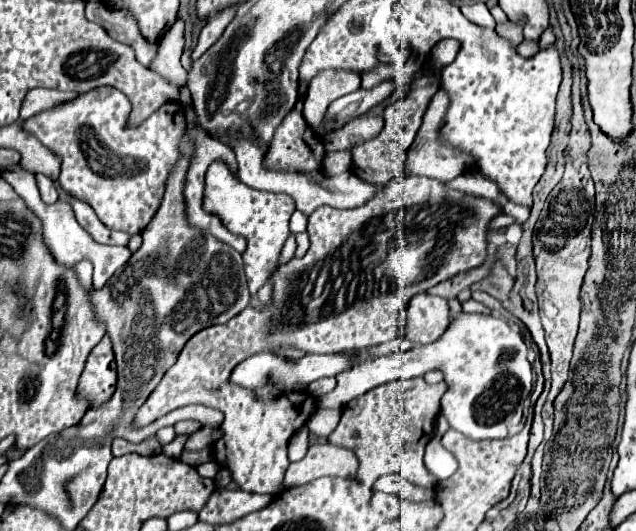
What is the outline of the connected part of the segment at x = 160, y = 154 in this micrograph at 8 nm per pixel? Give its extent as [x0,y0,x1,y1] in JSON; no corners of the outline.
[25,87,185,235]

